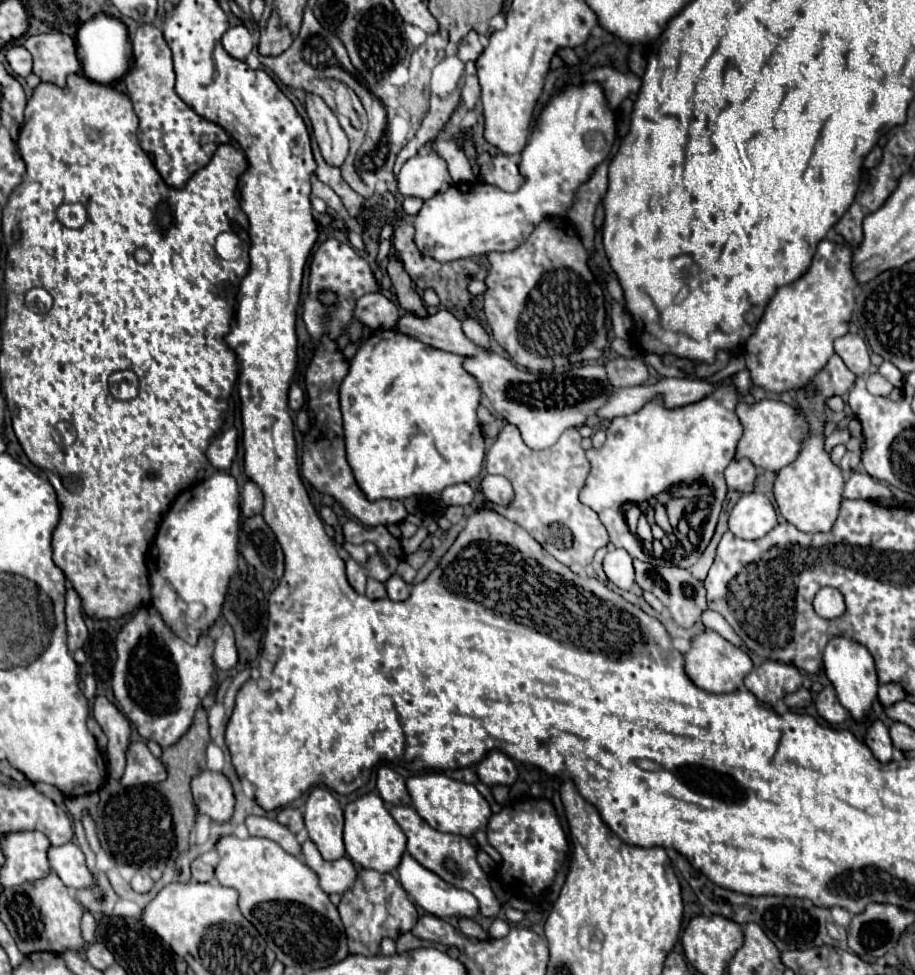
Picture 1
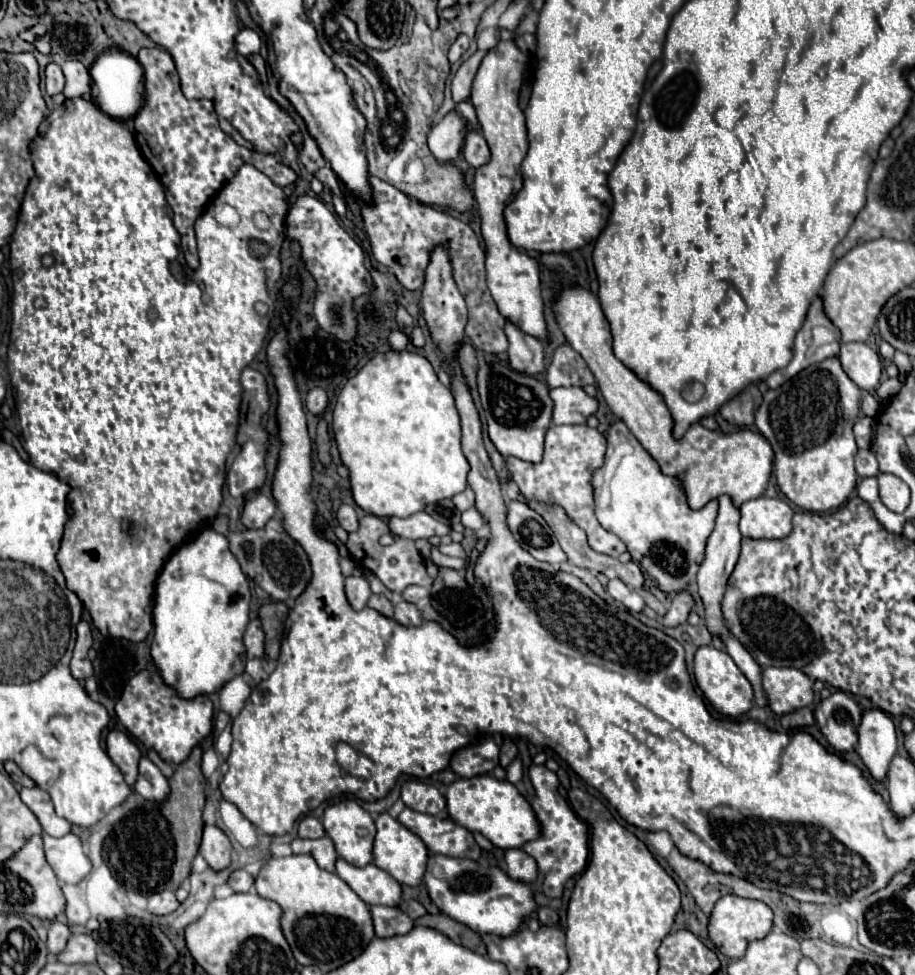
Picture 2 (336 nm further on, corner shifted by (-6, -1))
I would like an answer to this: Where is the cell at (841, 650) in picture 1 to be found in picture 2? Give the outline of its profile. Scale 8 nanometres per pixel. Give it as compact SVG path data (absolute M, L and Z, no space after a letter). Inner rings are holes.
M864 710L862 712L862 720L858 726L858 754L864 760L864 764L868 766L870 774L876 780L884 780L886 772L888 772L888 764L892 760L892 756L896 754L896 728L894 722L890 720L890 716L884 710Z

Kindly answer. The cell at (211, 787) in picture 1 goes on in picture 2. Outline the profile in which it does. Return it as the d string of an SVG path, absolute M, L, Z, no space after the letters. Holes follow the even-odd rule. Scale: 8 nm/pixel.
M206 824L202 844L200 844L200 854L210 864L210 868L222 870L230 864L232 842L216 824Z

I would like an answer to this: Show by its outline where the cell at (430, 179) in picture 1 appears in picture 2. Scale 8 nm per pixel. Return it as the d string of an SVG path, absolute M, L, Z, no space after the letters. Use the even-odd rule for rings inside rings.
M456 112L446 114L428 134L428 148L438 162L454 162L466 138L464 122Z

